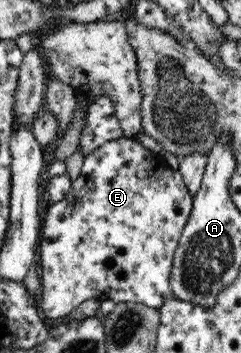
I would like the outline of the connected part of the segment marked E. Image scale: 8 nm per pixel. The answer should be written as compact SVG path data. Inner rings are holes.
M123 136L104 142L99 148L86 154L79 175L72 182L72 190L69 196L66 196L59 202L50 203L45 214L45 222L41 226L41 240L38 242L37 259L41 284L43 285L40 306L47 322L59 320L59 318L66 318L77 306L87 299L97 299L99 301L114 300L118 303L135 302L147 308L159 310L165 304L165 301L174 298L175 296L171 290L169 278L173 268L174 255L178 248L178 240L189 218L192 202L193 197L189 196L185 181L178 169L171 167L162 155L141 146L141 143L137 142L135 137Z

